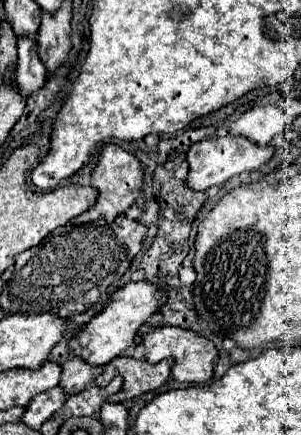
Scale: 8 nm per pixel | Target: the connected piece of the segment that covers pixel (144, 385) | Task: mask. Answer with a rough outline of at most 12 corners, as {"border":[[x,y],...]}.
{"border":[[133,357],[113,365],[125,383],[109,401],[155,391],[171,377],[173,361],[153,365]]}

